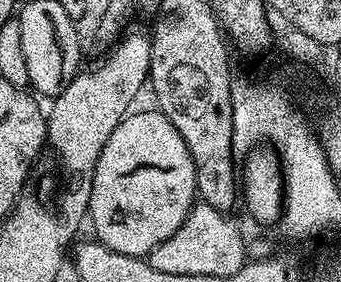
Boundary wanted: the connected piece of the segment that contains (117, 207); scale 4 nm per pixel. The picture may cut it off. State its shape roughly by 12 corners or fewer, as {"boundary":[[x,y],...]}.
{"boundary":[[126,115],[93,172],[88,220],[145,257],[198,195],[183,135]]}

